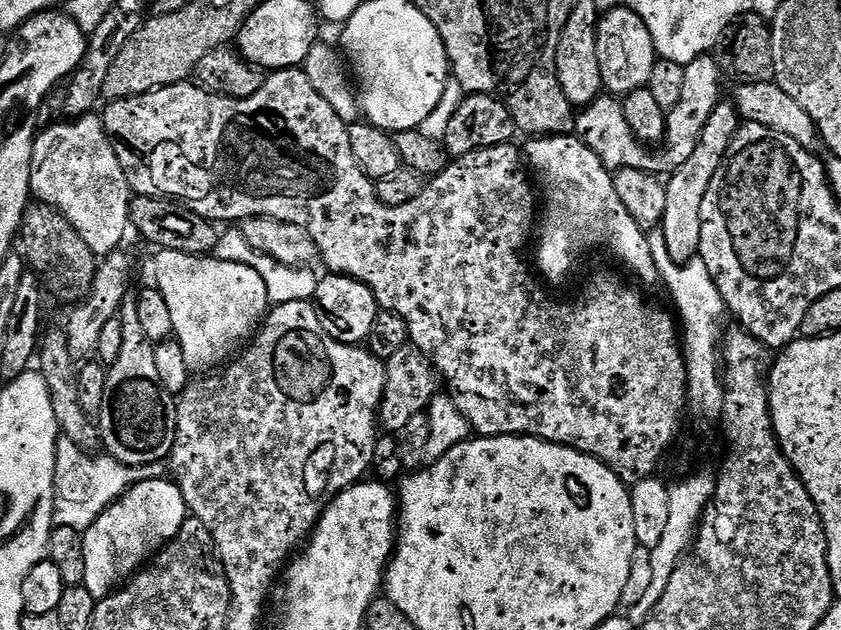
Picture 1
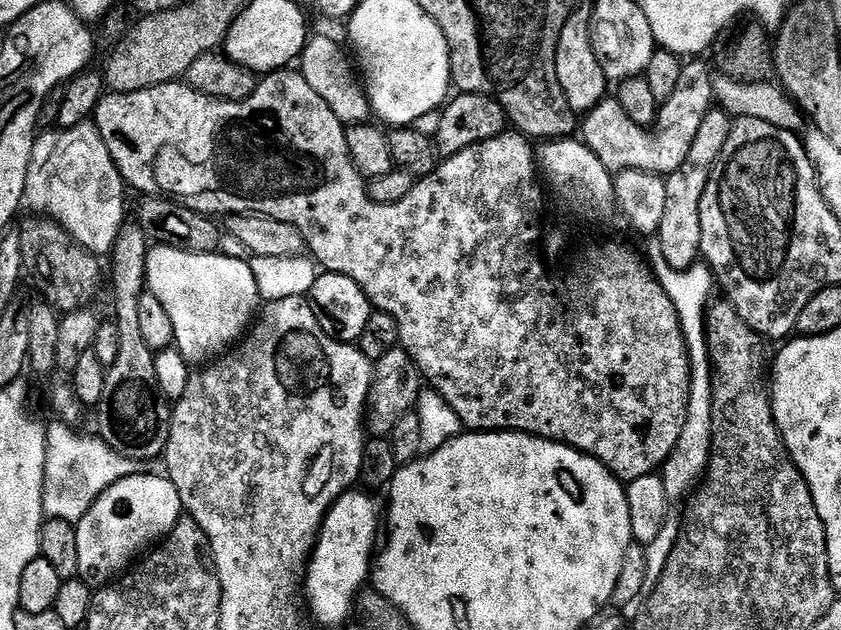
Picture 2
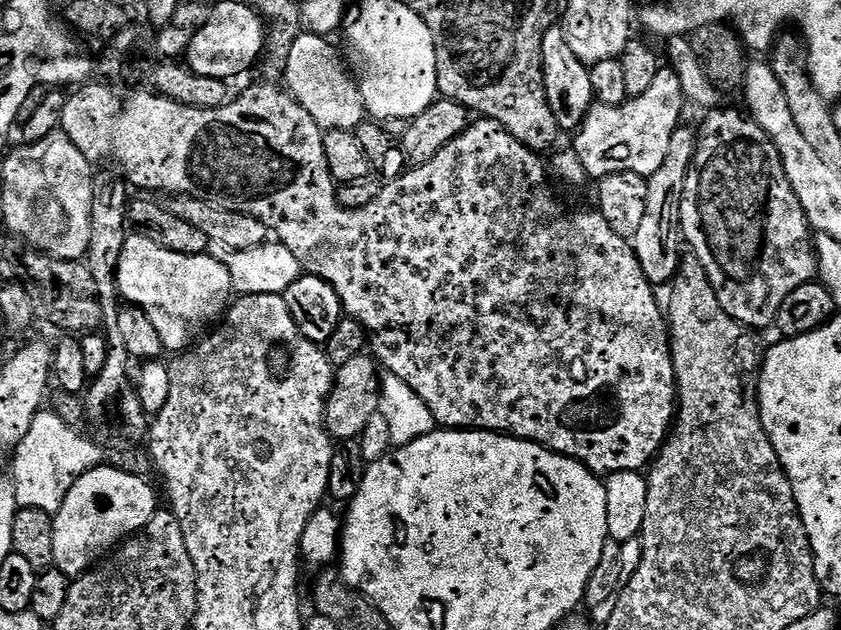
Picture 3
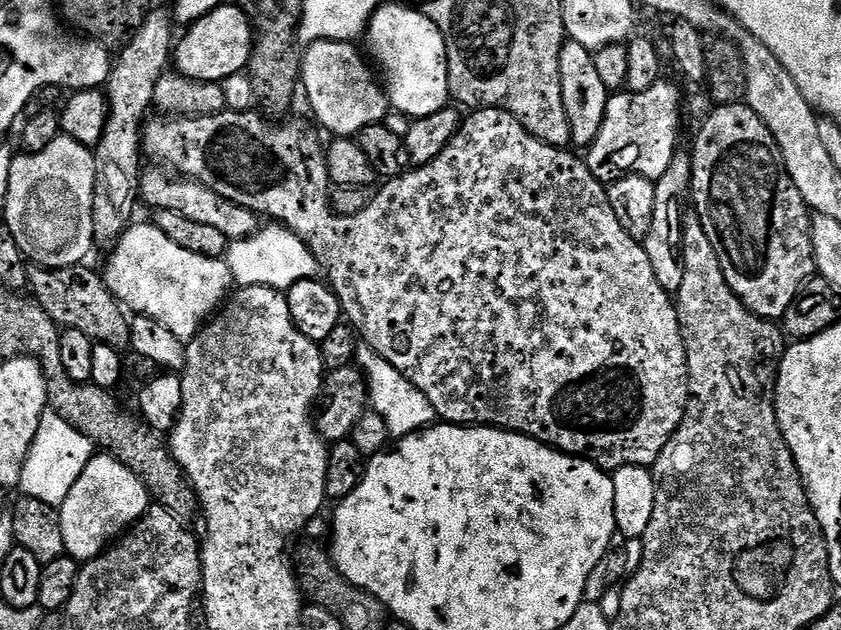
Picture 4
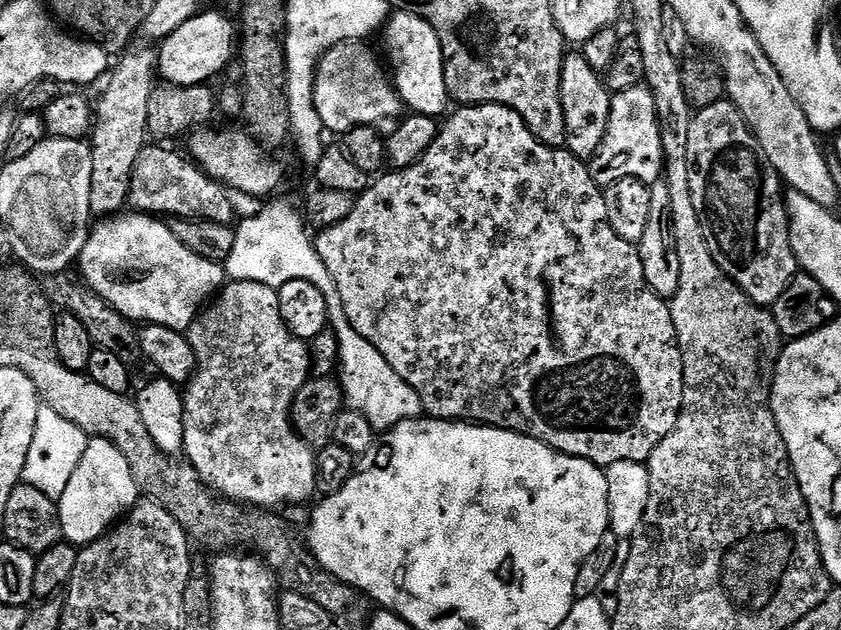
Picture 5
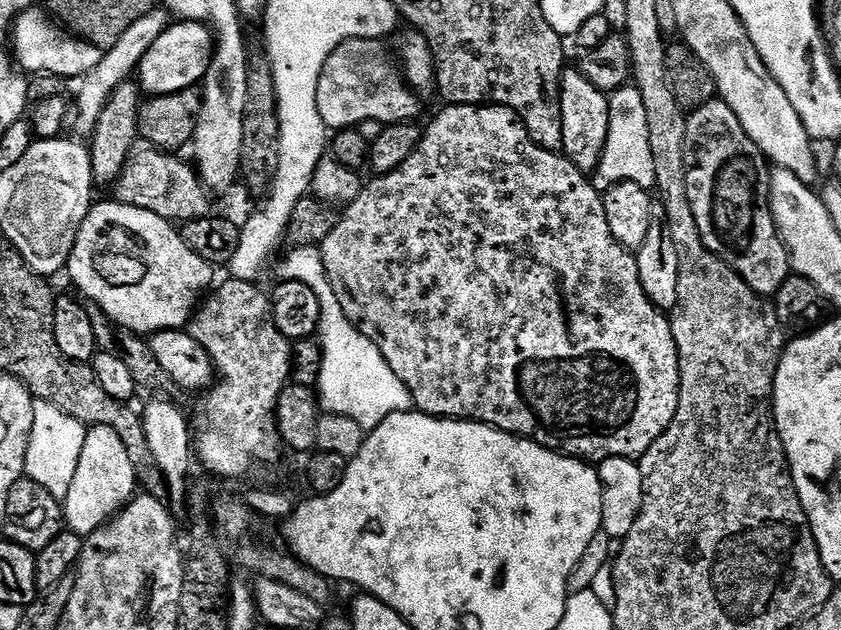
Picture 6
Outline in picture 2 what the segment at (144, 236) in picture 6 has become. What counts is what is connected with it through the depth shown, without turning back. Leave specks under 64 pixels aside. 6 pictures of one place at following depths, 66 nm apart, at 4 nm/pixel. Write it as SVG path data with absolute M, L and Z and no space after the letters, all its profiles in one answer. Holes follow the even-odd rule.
M165 246L153 247L148 254L147 291L154 293L166 310L172 323L174 348L192 366L203 365L209 358L229 351L245 335L262 304L258 282L249 261L220 255L216 252L183 252ZM192 288L220 288L220 296L216 296L216 292L192 296ZM216 300L220 300L220 304L216 304ZM212 312L216 312L216 316L212 316ZM208 332L220 332L220 336L208 336Z

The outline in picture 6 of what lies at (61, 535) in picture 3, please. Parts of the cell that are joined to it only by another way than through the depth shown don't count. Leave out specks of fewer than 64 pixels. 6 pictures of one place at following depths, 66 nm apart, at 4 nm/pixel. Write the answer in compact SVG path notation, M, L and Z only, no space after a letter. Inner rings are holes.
M102 424L91 425L86 431L74 480L62 502L67 529L86 538L133 499L137 488L136 468L118 432Z

